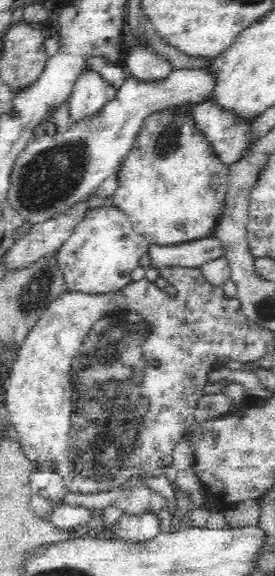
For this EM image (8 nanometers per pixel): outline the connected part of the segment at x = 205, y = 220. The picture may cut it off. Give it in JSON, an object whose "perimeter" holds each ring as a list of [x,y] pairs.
{"perimeter":[[[185,106],[147,116],[134,145],[117,168],[113,205],[130,218],[133,230],[139,236],[157,246],[173,246],[213,237],[217,222],[223,216],[228,191],[228,167],[212,152],[211,143],[192,125],[190,118],[180,114],[181,108]]]}

